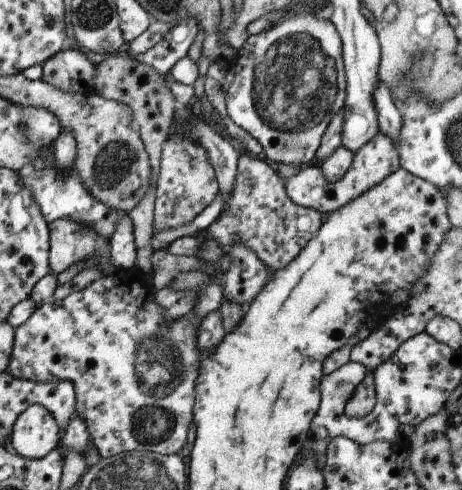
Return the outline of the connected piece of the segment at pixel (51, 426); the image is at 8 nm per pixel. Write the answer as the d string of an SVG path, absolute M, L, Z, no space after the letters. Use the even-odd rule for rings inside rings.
M40 404L25 408L18 416L11 434L10 448L22 458L38 460L60 447L61 428L54 416Z

